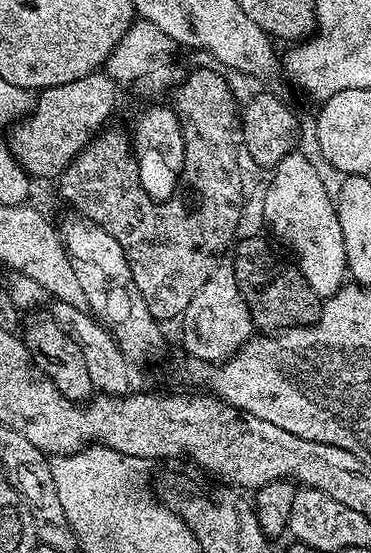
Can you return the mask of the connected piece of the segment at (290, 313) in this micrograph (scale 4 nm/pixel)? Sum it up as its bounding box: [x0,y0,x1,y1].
[231,236,322,334]

